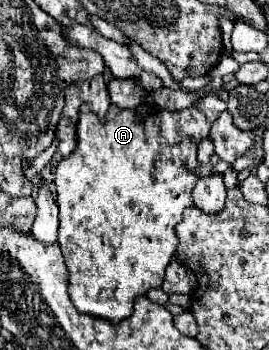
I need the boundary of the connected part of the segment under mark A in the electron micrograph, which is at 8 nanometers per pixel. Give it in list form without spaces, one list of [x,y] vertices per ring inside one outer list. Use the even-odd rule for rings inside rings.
[[[205,95],[201,97],[195,105],[179,111],[165,111],[165,109],[153,109],[145,117],[139,117],[135,109],[121,109],[117,105],[111,105],[105,121],[101,121],[95,113],[89,111],[87,103],[81,105],[79,109],[79,119],[77,119],[77,147],[69,157],[63,157],[57,165],[55,173],[55,185],[57,185],[57,205],[59,205],[59,245],[63,251],[65,267],[69,271],[69,297],[73,305],[77,307],[79,313],[87,313],[93,317],[103,317],[107,321],[119,323],[121,319],[129,317],[133,311],[133,301],[139,295],[145,295],[153,287],[161,287],[165,279],[165,267],[173,259],[173,251],[177,249],[177,235],[175,235],[175,225],[181,221],[183,209],[193,205],[193,187],[199,181],[199,175],[193,171],[199,167],[197,161],[197,145],[209,135],[211,123],[227,109],[227,103],[221,101],[217,95]]]

